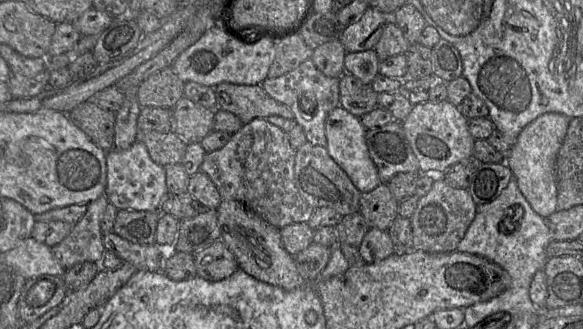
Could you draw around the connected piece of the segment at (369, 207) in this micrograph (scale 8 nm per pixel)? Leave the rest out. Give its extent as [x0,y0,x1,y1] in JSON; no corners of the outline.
[359,183,399,231]

